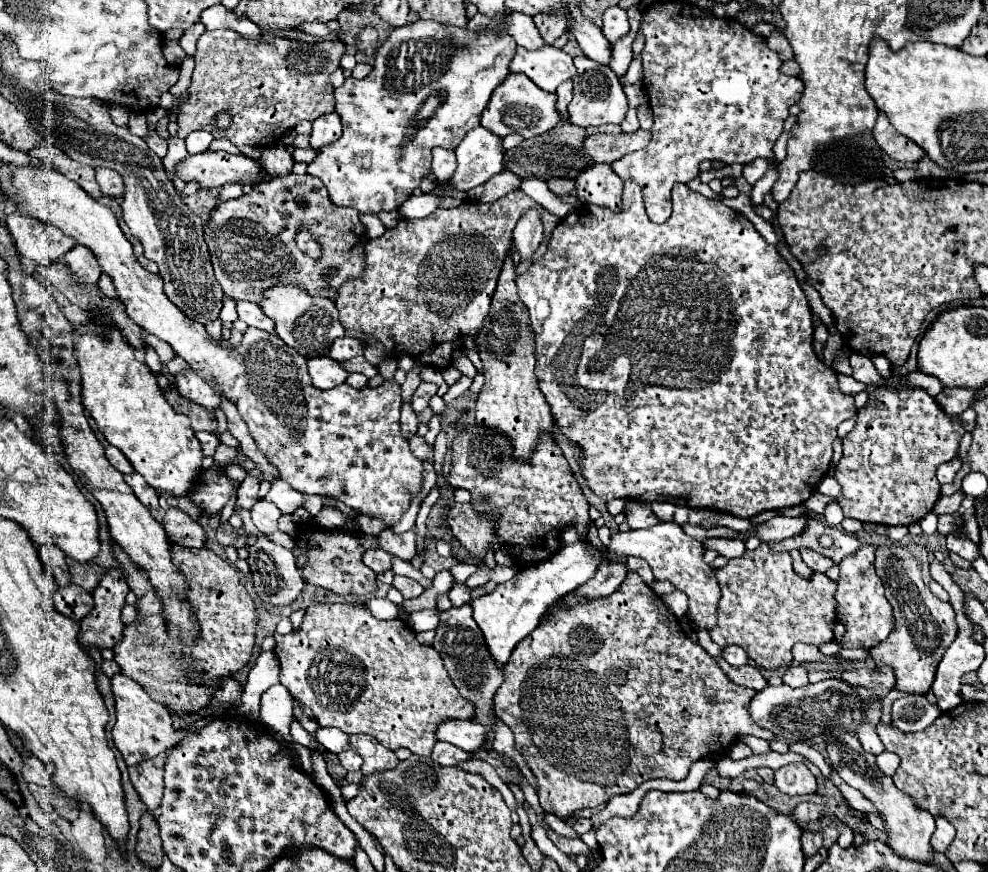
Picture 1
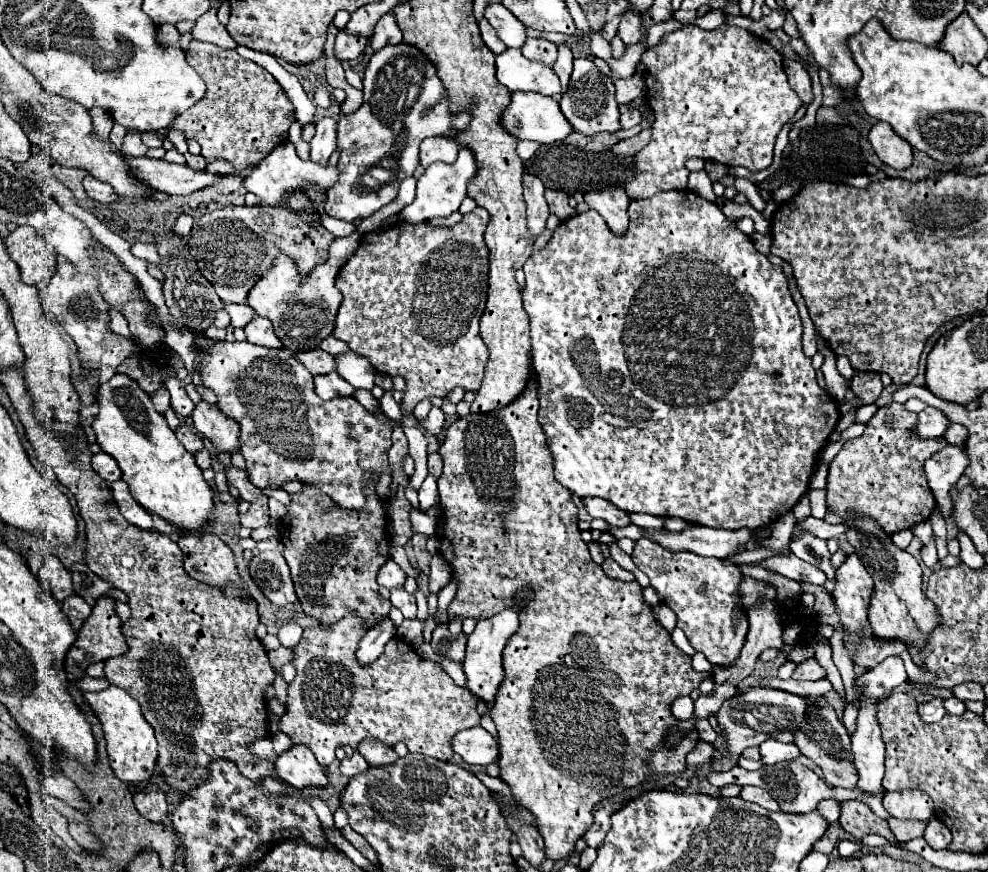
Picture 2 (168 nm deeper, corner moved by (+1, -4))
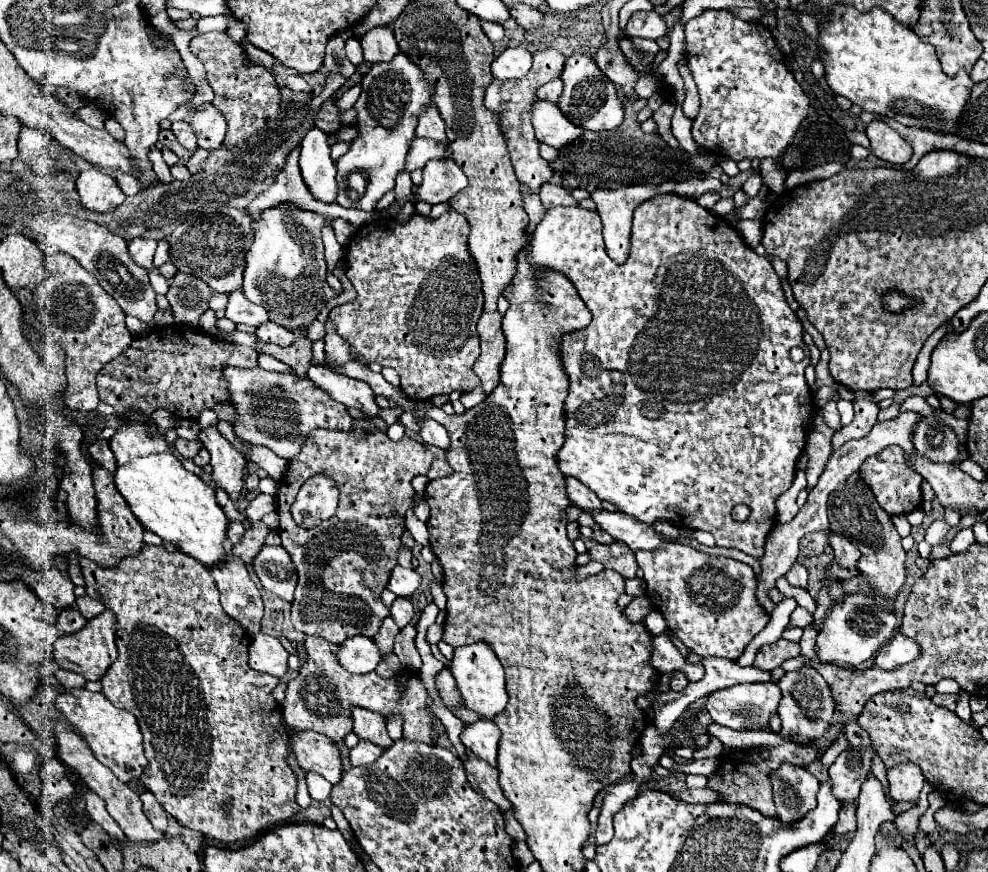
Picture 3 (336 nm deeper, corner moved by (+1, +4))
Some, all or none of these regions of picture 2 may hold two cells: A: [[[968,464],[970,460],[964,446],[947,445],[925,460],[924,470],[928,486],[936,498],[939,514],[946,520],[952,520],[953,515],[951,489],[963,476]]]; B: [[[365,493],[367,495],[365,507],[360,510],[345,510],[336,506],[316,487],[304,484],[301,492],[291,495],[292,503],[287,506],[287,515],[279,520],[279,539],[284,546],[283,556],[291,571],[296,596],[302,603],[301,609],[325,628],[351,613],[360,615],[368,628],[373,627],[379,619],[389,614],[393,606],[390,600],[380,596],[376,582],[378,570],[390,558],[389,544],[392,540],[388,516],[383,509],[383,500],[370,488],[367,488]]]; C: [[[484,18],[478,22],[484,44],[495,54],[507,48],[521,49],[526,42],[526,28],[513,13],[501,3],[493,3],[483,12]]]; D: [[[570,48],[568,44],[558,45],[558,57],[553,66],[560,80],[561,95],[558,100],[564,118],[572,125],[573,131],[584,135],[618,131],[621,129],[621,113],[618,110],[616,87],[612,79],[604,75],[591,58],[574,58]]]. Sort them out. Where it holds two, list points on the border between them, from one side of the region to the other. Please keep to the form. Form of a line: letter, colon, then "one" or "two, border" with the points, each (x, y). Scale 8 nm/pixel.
A: one
B: one
C: two, border (484, 18), (495, 32), (507, 47)
D: two, border (575, 58), (572, 61), (572, 70), (567, 88), (563, 94)

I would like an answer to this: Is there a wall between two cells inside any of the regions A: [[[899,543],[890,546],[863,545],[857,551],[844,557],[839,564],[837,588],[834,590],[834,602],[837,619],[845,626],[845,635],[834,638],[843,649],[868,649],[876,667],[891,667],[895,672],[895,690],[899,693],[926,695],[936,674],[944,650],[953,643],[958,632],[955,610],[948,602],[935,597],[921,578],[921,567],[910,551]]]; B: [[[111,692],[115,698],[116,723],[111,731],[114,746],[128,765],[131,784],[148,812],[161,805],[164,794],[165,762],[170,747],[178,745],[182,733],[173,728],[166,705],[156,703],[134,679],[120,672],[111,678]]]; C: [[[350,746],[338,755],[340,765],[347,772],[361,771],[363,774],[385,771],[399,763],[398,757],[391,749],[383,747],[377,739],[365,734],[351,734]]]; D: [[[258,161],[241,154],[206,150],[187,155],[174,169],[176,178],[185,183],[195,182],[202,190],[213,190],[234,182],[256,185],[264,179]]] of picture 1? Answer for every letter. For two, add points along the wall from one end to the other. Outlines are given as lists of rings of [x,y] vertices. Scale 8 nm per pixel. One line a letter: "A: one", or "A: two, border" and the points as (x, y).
A: two, border (876, 547), (874, 570), (884, 586), (893, 628), (881, 642), (869, 649)
B: two, border (167, 752), (161, 751), (151, 758), (128, 767)
C: two, border (350, 746), (363, 759), (360, 770)
D: one

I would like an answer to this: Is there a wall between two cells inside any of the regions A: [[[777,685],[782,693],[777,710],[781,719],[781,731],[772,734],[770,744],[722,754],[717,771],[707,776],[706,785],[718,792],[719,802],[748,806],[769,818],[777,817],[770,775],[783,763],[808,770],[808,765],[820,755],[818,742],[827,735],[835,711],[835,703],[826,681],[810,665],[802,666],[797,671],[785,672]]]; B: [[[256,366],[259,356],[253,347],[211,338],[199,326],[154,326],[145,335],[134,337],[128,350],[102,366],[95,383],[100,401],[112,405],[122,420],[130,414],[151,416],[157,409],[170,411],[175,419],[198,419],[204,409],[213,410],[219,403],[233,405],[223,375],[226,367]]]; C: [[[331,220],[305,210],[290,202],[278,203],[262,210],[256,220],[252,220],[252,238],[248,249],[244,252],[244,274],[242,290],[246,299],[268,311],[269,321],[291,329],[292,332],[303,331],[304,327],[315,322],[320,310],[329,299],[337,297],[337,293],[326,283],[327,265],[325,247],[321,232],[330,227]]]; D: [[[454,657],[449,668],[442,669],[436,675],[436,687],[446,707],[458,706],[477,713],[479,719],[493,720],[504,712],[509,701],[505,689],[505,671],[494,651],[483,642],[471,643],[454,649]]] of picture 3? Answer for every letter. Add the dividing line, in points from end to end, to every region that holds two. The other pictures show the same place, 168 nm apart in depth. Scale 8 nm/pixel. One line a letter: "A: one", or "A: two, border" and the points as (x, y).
A: two, border (818, 741), (810, 741), (806, 744), (792, 741), (784, 741), (775, 745), (768, 744)
B: one
C: one
D: two, border (449, 667), (456, 687), (463, 706)

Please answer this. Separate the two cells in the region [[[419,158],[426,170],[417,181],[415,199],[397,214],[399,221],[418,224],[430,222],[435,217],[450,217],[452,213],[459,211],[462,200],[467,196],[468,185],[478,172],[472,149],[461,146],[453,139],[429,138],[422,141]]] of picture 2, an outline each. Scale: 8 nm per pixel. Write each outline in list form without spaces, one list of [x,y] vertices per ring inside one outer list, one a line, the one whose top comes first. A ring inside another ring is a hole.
[[[447,138],[424,139],[420,145],[420,163],[428,168],[432,163],[442,162],[452,164],[457,159],[461,144]]]
[[[460,146],[457,159],[452,164],[437,162],[426,168],[425,173],[417,181],[415,199],[399,211],[399,221],[418,224],[430,222],[435,217],[446,218],[459,211],[462,200],[467,196],[470,181],[477,175],[478,167],[472,149]]]

